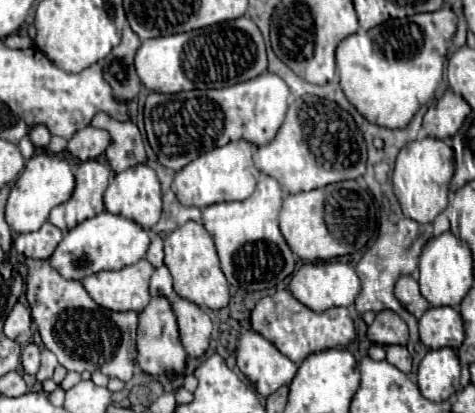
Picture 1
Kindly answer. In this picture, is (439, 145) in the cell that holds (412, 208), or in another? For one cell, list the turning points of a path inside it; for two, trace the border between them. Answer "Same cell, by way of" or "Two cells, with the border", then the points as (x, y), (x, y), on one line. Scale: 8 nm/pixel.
Same cell, by way of (411, 209), (409, 196)

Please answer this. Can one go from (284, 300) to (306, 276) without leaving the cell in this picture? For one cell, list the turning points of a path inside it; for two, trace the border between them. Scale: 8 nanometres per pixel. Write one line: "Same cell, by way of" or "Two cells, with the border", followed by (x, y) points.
Two cells, with the border (288, 289), (301, 304), (305, 304), (307, 308), (311, 308), (315, 312), (324, 312), (334, 307), (348, 307), (351, 309)

